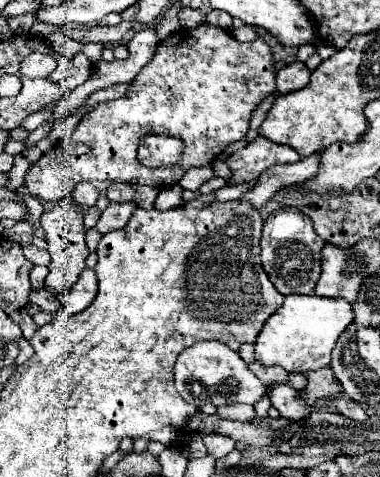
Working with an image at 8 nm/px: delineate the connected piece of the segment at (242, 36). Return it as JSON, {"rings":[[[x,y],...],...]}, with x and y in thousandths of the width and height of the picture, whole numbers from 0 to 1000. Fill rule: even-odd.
{"rings":[[[642,55],[642,59],[611,59],[605,63],[605,71],[621,80],[621,84],[632,84],[632,88],[663,88],[663,84],[674,84],[679,80],[679,59],[674,55]]]}

